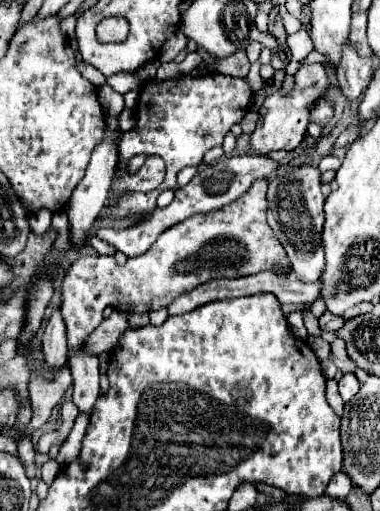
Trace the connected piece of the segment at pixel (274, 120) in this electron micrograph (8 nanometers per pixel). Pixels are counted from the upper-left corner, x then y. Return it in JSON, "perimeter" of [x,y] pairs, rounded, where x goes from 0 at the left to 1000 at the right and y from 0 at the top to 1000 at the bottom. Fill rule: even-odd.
{"perimeter":[[[813,125],[782,137],[776,145],[776,176],[766,184],[745,184],[745,180],[724,180],[713,184],[687,219],[682,219],[682,239],[671,258],[661,262],[655,286],[661,297],[676,305],[703,305],[708,297],[724,294],[750,294],[750,290],[782,290],[797,278],[797,266],[808,258],[813,247],[813,231],[808,231],[808,207],[818,207],[818,200],[829,200],[829,192],[845,192],[850,176],[861,172],[861,149],[855,149],[855,133],[850,125]]]}

